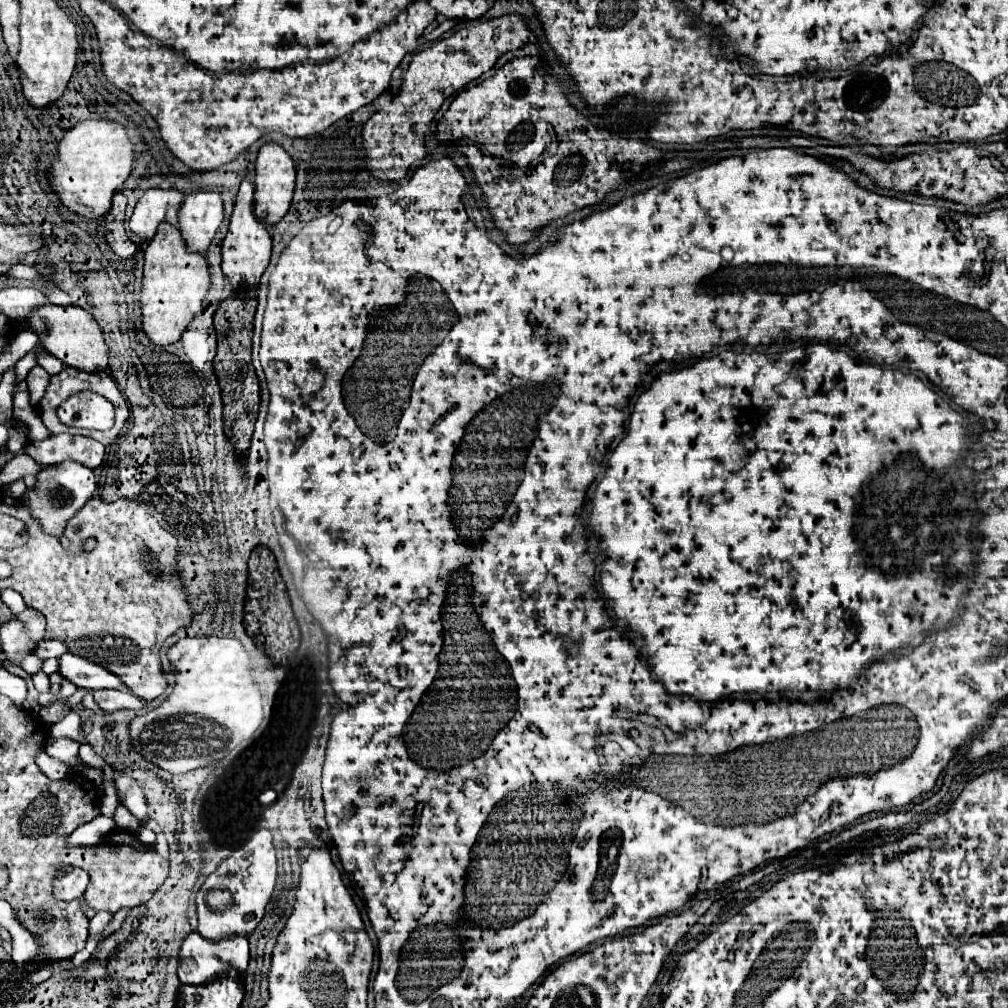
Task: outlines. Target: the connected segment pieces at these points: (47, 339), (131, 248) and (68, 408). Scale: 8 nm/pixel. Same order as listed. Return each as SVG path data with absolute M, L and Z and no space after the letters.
M47 304L29 314L31 328L39 334L41 344L49 354L59 358L65 366L85 372L103 372L109 368L109 346L95 318L79 306L55 306Z
M125 238L125 240L121 240L121 242L109 242L111 244L111 248L121 256L121 258L129 258L131 254L135 254L135 250L137 250L137 244L133 242L133 240L129 240L129 238Z
M79 392L67 398L57 416L63 424L73 428L109 430L113 426L113 404L95 392Z

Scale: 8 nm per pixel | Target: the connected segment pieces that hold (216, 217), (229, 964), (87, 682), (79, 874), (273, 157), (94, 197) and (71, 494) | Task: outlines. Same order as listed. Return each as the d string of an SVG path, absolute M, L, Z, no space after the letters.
M191 192L179 208L179 230L193 252L205 252L223 222L221 192Z
M191 932L191 936L187 936L187 940L181 946L177 976L179 976L181 984L189 984L189 986L209 984L211 980L217 980L219 976L223 976L229 970L237 970L239 976L243 976L247 972L249 958L251 958L249 942L243 936L233 936L233 938L227 938L221 942L209 942L209 940L203 940L199 932Z
M65 652L59 658L59 672L71 680L73 684L89 690L101 690L101 688L113 688L113 690L123 690L129 692L129 688L115 676L113 672L107 672L107 668L85 660L81 656L75 656L71 652Z
M67 866L63 868L63 872L59 872L59 876L53 880L53 896L55 900L63 900L63 902L71 902L77 900L85 894L87 884L89 884L89 874L81 868L73 868Z
M267 142L261 146L255 162L255 216L261 222L275 224L287 214L295 190L295 174L295 164L283 146L277 142Z
M85 120L73 126L71 130L67 130L65 138L59 144L59 156L53 162L49 174L51 174L51 186L59 194L61 202L73 212L77 212L79 216L87 220L95 220L111 210L113 194L129 178L131 168L133 168L133 142L127 136L127 128L111 120Z
M67 460L61 464L47 466L37 474L35 490L27 490L31 514L35 514L35 518L39 520L39 524L43 526L43 530L47 534L61 536L67 520L71 520L73 514L93 496L95 488L97 488L97 484L95 484L93 470L89 470L87 466L83 466L79 462Z

